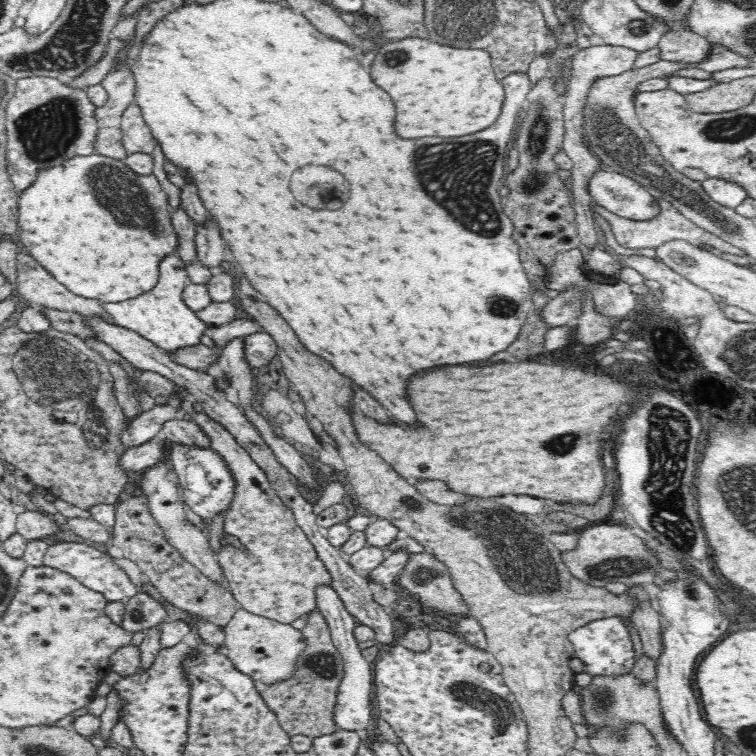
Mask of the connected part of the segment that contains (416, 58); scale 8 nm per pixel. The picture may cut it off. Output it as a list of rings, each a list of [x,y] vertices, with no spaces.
[[[406,38],[392,44],[382,44],[372,62],[370,74],[374,78],[374,84],[392,96],[396,106],[394,128],[396,134],[402,138],[422,138],[422,136],[456,138],[480,132],[496,122],[504,102],[504,89],[496,80],[490,55],[482,49],[458,50],[450,46],[440,46],[433,40]]]

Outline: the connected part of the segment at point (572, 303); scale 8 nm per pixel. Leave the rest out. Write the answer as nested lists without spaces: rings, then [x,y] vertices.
[[[580,291],[554,293],[550,301],[540,308],[540,319],[548,328],[557,326],[572,327],[580,314]]]

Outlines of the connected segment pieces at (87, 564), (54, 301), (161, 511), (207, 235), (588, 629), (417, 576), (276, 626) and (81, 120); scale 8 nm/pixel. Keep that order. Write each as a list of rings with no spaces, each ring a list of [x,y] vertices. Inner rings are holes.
[[[50,540],[50,545],[44,554],[43,564],[73,576],[90,590],[102,593],[108,601],[105,606],[106,614],[119,625],[124,616],[126,600],[139,593],[139,587],[130,581],[128,574],[110,555],[85,543]]]
[[[21,251],[16,256],[17,266],[17,290],[22,295],[24,300],[27,300],[34,306],[51,308],[54,310],[61,310],[66,312],[73,312],[80,314],[86,318],[100,317],[100,319],[116,325],[110,314],[108,314],[102,305],[102,302],[96,298],[80,298],[80,295],[68,292],[58,280],[54,280],[46,269],[42,268],[34,258]]]
[[[162,458],[158,464],[149,467],[144,474],[144,478],[142,478],[142,493],[148,495],[148,499],[150,499],[150,512],[163,528],[167,541],[174,548],[177,548],[188,562],[197,566],[211,580],[219,580],[222,584],[227,584],[223,568],[219,564],[216,554],[212,553],[212,549],[210,549],[206,532],[200,531],[196,525],[192,525],[188,520],[184,513],[184,506],[182,506],[176,494],[178,488],[166,479],[168,469],[171,467],[169,460]]]
[[[212,220],[206,221],[205,225],[197,226],[195,245],[197,262],[208,268],[219,266],[222,261],[228,258],[227,244],[220,236],[218,226]]]
[[[595,618],[573,630],[569,639],[573,644],[575,656],[586,665],[586,670],[591,675],[614,676],[614,674],[626,674],[628,670],[633,670],[636,654],[632,638],[630,638],[630,632],[626,629],[624,622],[619,618]]]
[[[429,551],[420,554],[409,553],[408,560],[398,574],[396,582],[408,590],[409,596],[417,598],[425,611],[446,614],[452,621],[455,620],[456,614],[469,612],[466,601],[462,599],[462,595],[454,588],[450,580],[448,567]]]
[[[239,607],[230,622],[222,628],[225,641],[225,652],[234,666],[254,680],[264,684],[274,684],[278,680],[286,680],[296,670],[298,656],[306,648],[303,635],[292,625],[252,614]]]
[[[57,78],[17,79],[14,96],[7,102],[7,172],[18,193],[26,190],[40,170],[58,166],[74,156],[95,154],[98,124],[94,103],[86,91],[68,87]]]

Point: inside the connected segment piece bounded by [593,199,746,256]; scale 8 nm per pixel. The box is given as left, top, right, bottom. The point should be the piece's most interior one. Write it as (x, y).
(669, 223)

